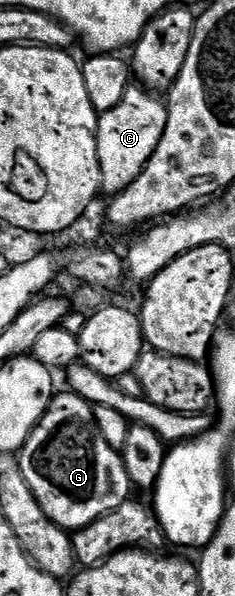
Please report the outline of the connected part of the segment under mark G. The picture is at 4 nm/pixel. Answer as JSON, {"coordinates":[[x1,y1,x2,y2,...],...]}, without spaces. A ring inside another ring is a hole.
{"coordinates":[[73,393,55,394,50,400,48,409,43,413,37,427,30,433,30,440,22,446,17,456,17,470,21,471,24,481,34,491,36,501,48,513,48,517,58,527,71,533,92,525,97,519,117,511,127,502,128,496,122,488,127,482,126,464,123,456,114,451,104,441,100,429,96,425,94,404,84,401,84,397]]}

